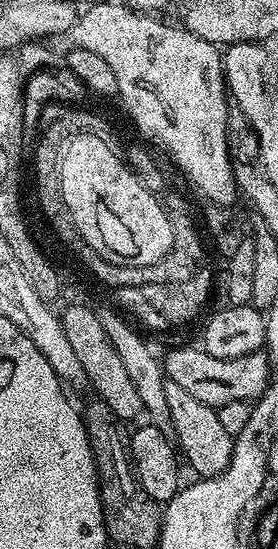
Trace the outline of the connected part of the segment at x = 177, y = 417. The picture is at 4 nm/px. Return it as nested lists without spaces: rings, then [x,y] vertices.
[[[171,381],[166,383],[164,396],[168,396],[172,434],[185,465],[187,462],[195,470],[195,475],[217,478],[224,472],[224,468],[228,468],[234,447],[234,438],[228,432],[224,432],[217,409],[204,404],[204,400],[196,400],[196,396],[191,396],[185,388],[180,388],[180,384]]]

